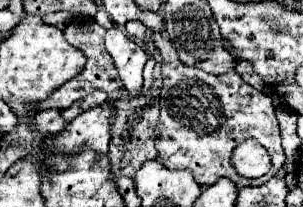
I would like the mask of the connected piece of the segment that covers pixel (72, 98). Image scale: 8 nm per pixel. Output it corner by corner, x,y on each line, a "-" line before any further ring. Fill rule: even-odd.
74,18
64,34
68,38
68,42
79,50
84,50
87,62
84,66
84,70
80,74
76,74
76,78
70,78
68,82
64,82
64,86
56,88
46,100
38,102
38,108
40,110
48,110
48,108
58,108
58,110
64,110
68,106
72,106
76,100
92,94
94,90
102,90
102,92
114,92
114,90
120,90
122,88
122,82
120,82
120,76
118,76
118,70
112,62
112,56
108,54
108,50
104,48
104,28
96,22
96,20
86,20
86,18

